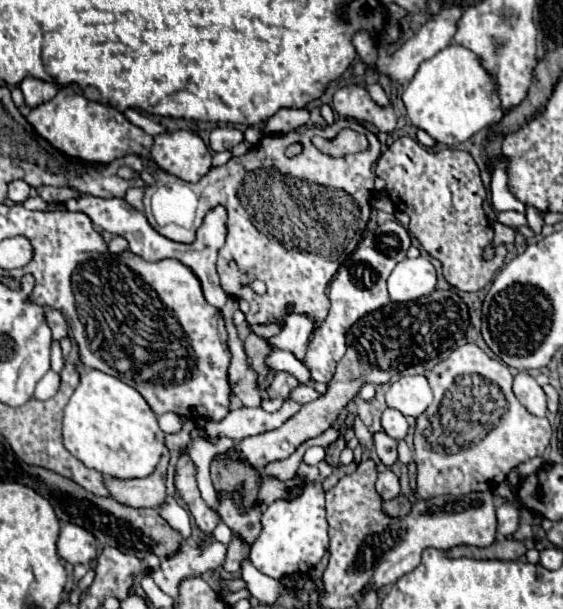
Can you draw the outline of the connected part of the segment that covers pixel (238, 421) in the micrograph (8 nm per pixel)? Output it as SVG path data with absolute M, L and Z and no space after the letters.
M286 399L282 409L276 413L266 413L262 407L258 407L258 409L240 407L240 409L232 409L220 421L208 421L202 427L202 431L210 441L218 439L218 437L230 437L230 439L238 441L238 439L266 433L266 431L272 431L274 427L280 427L298 409L300 409L300 403L296 403L292 399Z

